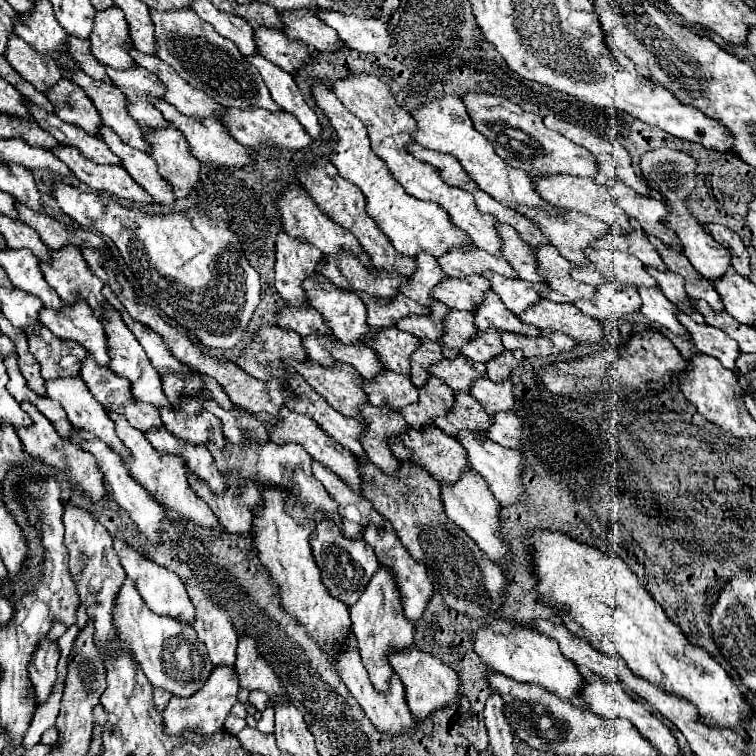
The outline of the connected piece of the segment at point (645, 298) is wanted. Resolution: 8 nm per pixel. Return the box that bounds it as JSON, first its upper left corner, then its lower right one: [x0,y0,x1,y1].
[638,288,690,340]

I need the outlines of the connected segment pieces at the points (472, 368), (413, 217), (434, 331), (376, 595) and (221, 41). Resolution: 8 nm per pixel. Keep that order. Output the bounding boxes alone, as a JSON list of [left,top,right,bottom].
[[430,356,486,392],[312,84,474,258],[398,302,452,344],[350,572,414,694],[150,8,280,112]]

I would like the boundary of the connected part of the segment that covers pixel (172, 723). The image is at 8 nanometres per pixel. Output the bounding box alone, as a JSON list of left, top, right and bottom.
[162,668,238,738]

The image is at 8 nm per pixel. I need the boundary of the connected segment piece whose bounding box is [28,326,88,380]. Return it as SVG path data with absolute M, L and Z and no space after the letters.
M44 326L42 336L28 336L28 346L42 368L44 380L80 376L82 364L88 354L84 348L78 348L78 344L66 344L66 340L56 340L56 336L52 336L52 332Z

